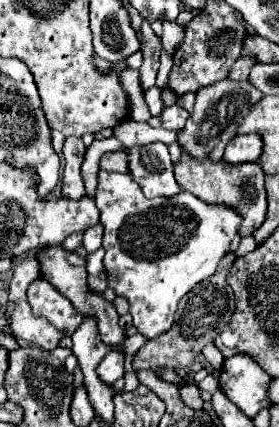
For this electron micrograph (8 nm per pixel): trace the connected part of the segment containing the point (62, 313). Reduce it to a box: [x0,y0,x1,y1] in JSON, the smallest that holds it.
[28,275,82,335]

